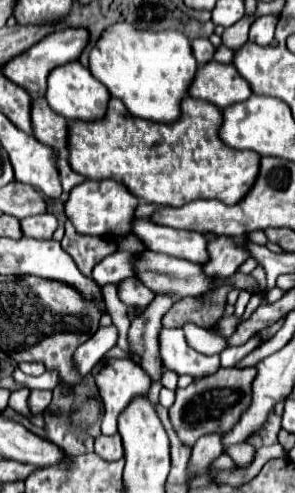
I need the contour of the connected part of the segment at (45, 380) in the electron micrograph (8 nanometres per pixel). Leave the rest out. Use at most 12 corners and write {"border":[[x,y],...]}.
{"border":[[47,370],[45,374],[23,378],[29,390],[53,390],[57,370]]}

